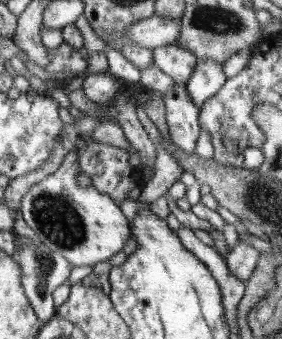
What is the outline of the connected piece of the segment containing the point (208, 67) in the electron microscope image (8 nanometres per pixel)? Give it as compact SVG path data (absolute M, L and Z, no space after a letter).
M206 57L206 60L199 60L192 77L187 81L186 91L199 109L204 101L214 96L228 80L224 74L224 62L216 62Z

